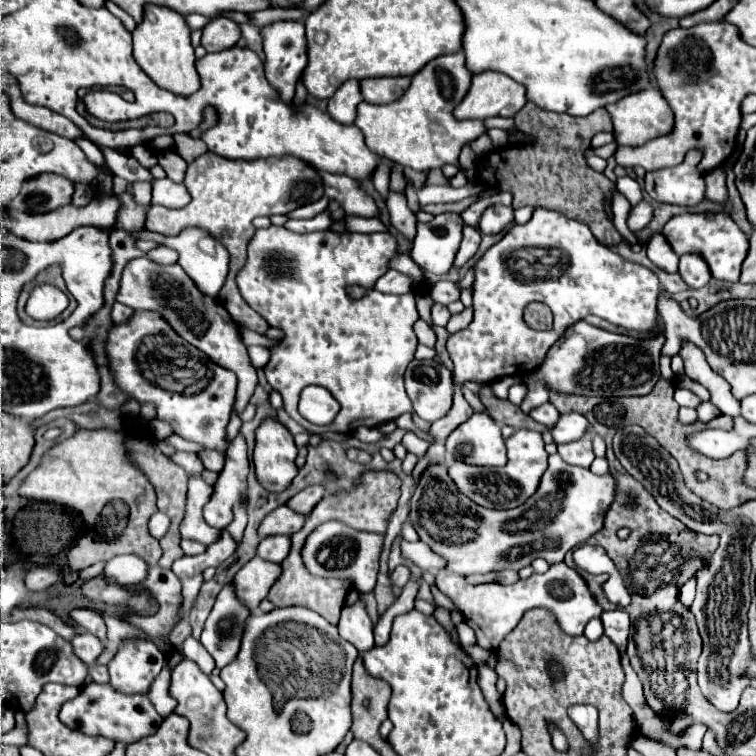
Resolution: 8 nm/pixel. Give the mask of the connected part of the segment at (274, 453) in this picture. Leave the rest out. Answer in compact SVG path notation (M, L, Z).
M265 417L255 429L253 463L259 483L267 491L283 491L297 475L297 447L289 429L273 417Z

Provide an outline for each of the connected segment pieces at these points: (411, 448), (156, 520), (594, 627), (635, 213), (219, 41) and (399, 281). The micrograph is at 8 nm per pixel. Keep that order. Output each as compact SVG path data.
M411 431L405 433L405 437L403 437L403 445L405 445L405 449L407 449L409 453L413 453L413 455L417 455L417 457L423 457L425 451L428 449L428 442L419 439L419 437L417 437L415 433L411 433Z
M155 513L155 515L151 515L151 519L149 519L149 533L155 537L155 539L161 539L163 535L165 535L165 527L169 527L169 517L165 515L165 513Z
M591 619L585 627L585 637L589 641L597 641L599 637L603 635L603 625L601 625L601 619Z
M641 201L641 203L629 213L627 225L629 225L629 229L631 229L633 233L637 233L637 231L641 231L641 229L651 221L651 217L653 217L653 207L651 207L649 203Z
M215 17L203 27L201 45L207 51L221 51L233 47L241 37L239 25L227 17Z
M391 269L391 271L387 271L383 277L377 279L375 289L381 291L381 293L401 295L401 293L411 293L415 287L413 287L413 283L409 281L409 277L405 277L403 273L397 273L397 271Z

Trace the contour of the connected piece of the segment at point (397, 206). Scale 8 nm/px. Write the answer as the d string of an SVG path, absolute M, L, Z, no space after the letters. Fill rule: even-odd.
M389 191L389 199L387 199L387 209L389 209L389 217L391 217L391 225L395 229L399 229L399 233L413 241L415 237L415 215L409 211L407 207L407 199L405 195L399 195L399 193L393 193Z

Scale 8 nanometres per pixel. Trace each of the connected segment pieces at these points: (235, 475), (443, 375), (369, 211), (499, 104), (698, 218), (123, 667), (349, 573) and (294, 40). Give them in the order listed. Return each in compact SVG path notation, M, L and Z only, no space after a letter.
M237 435L225 451L225 467L213 487L209 503L203 507L203 517L211 527L225 529L233 521L233 507L247 503L247 445L241 435Z
M445 366L429 369L431 371L427 371L427 367L413 369L413 375L405 375L404 385L413 403L413 411L431 423L449 411L453 399L453 380L452 372Z
M319 173L323 181L325 195L337 201L347 215L361 215L361 217L377 217L375 201L363 193L357 181L349 181L349 177L337 177L331 173Z
M485 71L473 77L463 101L453 109L459 121L489 117L513 117L525 105L525 89L503 73Z
M705 213L705 215L677 215L669 219L669 223L663 227L663 237L669 241L673 251L677 255L683 253L699 253L707 261L711 275L715 279L723 281L739 281L741 275L741 263L747 255L749 241L745 233L735 225L735 221L725 213Z
M129 637L109 661L109 683L123 693L147 693L165 663L165 655L153 641Z
M331 523L317 527L311 533L311 541L305 541L301 557L307 571L315 577L335 577L335 579L349 579L353 589L359 593L371 593L377 581L377 569L379 569L379 553L383 545L383 535L379 533L367 533L349 529L343 523Z
M277 21L261 29L263 35L263 49L265 49L265 75L273 89L279 93L283 103L291 103L295 95L295 85L307 65L305 53L305 29L299 21Z

